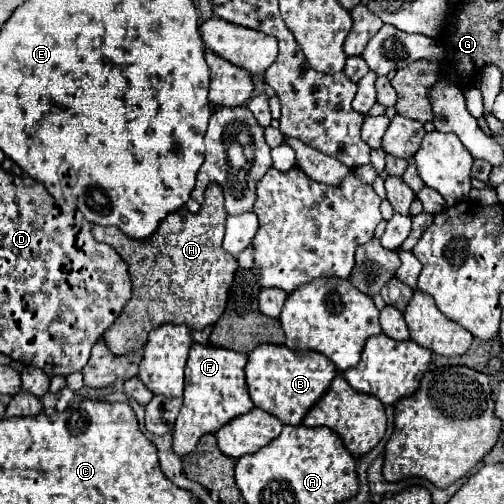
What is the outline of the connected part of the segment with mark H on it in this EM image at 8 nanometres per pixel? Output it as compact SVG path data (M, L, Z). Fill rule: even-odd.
M212 183L204 193L204 203L198 213L190 213L186 207L174 211L170 217L162 219L156 233L144 241L130 239L118 227L92 227L92 235L100 243L114 247L128 263L132 277L132 297L120 317L104 333L104 341L112 353L124 355L140 351L148 341L148 333L166 323L186 323L190 329L202 331L220 319L226 309L230 283L238 269L236 259L222 251L226 215L222 187Z

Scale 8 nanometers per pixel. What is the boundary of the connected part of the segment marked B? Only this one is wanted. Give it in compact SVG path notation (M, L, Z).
M270 343L258 345L248 355L248 363L246 363L246 383L248 383L254 405L258 409L264 409L266 413L272 413L284 425L300 425L306 411L328 391L334 375L336 375L336 367L328 357L320 355L318 351L292 351L286 345L270 345Z

